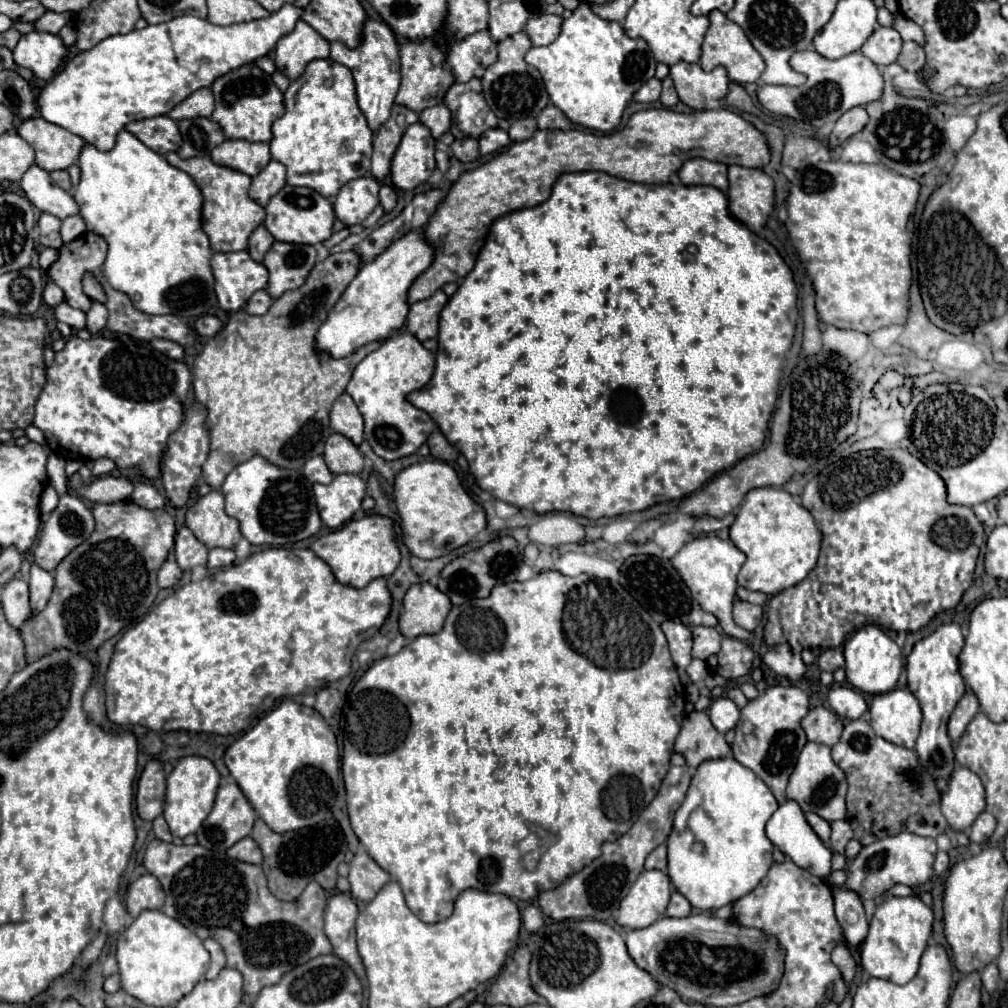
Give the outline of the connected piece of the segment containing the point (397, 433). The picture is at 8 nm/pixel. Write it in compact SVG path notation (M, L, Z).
M409 332L391 336L385 344L381 344L381 348L367 354L353 370L353 378L347 384L347 394L355 400L365 420L365 440L377 456L385 460L399 460L415 454L433 432L435 422L431 416L407 402L407 394L423 388L431 380L433 370L435 354L425 350L423 344Z

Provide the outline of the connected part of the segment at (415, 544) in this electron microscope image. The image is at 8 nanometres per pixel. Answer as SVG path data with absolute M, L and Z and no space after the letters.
M441 460L419 462L401 470L395 478L395 502L409 552L425 560L433 560L457 550L487 526L485 510L461 488L453 466Z

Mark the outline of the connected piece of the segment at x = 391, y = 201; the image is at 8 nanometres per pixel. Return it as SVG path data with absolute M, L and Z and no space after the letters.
M383 184L381 190L379 190L379 200L381 200L381 206L385 212L391 212L395 208L395 202L397 202L397 194L395 194L395 188L393 186L387 186Z

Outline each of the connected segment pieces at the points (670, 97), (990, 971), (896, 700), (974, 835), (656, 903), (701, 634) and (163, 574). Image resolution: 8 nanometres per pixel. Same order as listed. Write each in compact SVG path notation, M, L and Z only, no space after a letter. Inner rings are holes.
M667 76L665 80L663 80L663 92L661 92L661 104L663 106L675 106L677 102L679 102L679 96L677 96L677 92L675 92L675 86L673 86L673 80Z
M989 964L983 972L981 972L981 980L983 980L983 986L985 990L991 994L995 992L995 986L997 986L997 980L999 980L999 968L997 964Z
M895 688L875 696L869 706L869 714L869 724L877 736L909 750L915 748L915 740L921 728L921 708L917 698L907 688Z
M981 812L979 818L973 822L973 826L971 826L971 830L969 830L969 838L971 838L971 842L983 844L985 840L991 838L991 834L995 832L995 826L997 826L995 816L989 814L989 812Z
M643 870L621 902L617 924L623 928L647 928L657 922L669 904L671 880L661 870Z
M695 626L693 628L693 658L707 660L709 656L719 652L721 636L715 628L707 626Z
M173 558L165 560L161 570L159 570L159 576L157 576L157 582L159 582L159 588L173 588L179 580L181 580L181 568L177 566L177 562Z

